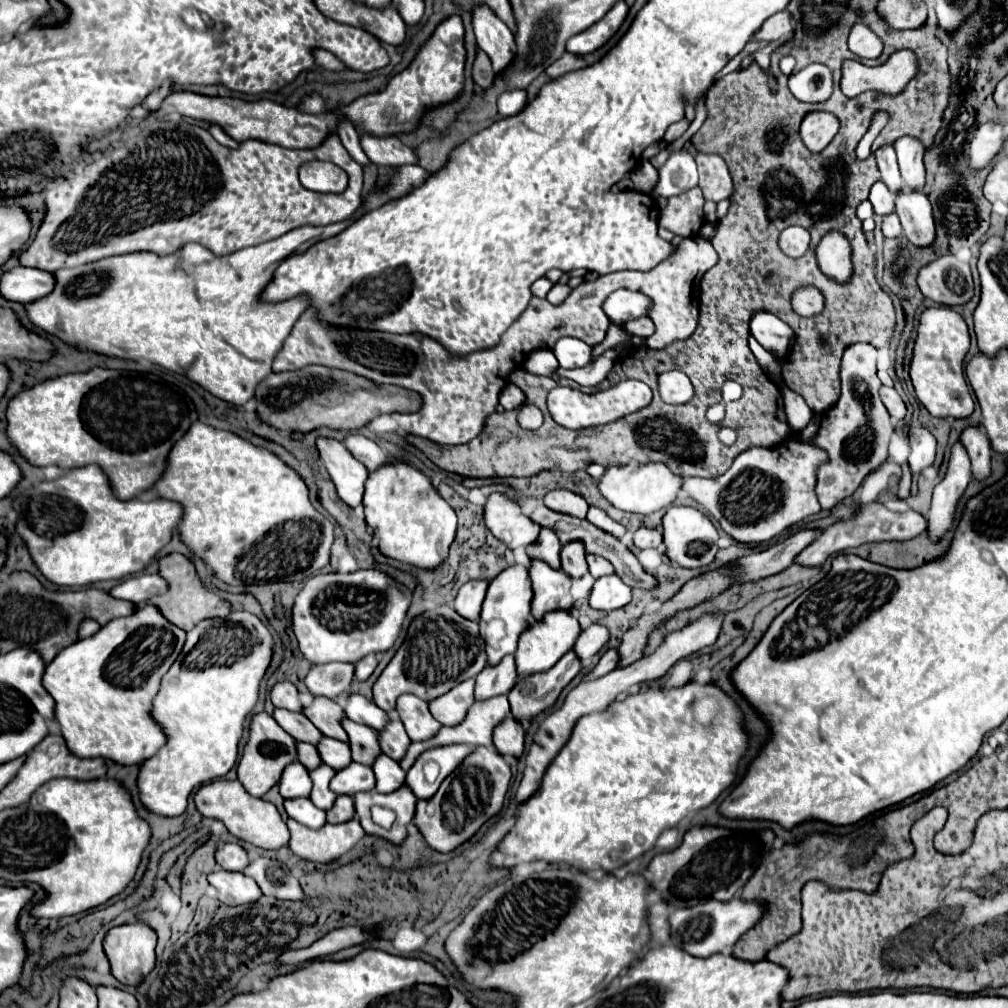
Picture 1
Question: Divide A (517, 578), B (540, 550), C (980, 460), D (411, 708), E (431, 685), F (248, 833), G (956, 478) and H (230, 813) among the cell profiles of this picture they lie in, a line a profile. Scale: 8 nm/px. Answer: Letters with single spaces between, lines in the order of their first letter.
A
B
C
D
E
F H
G

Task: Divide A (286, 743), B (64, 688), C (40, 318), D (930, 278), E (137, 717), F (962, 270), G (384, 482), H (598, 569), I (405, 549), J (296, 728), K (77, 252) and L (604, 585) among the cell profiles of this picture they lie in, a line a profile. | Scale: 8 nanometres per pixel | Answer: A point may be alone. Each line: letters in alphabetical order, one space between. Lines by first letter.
A
B E
C
D F
G I
H
J
K
L

